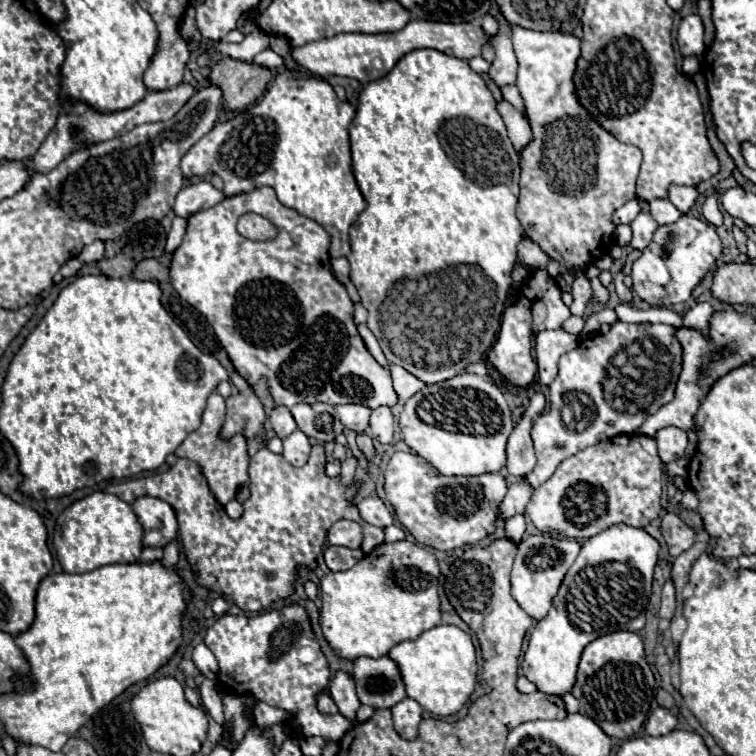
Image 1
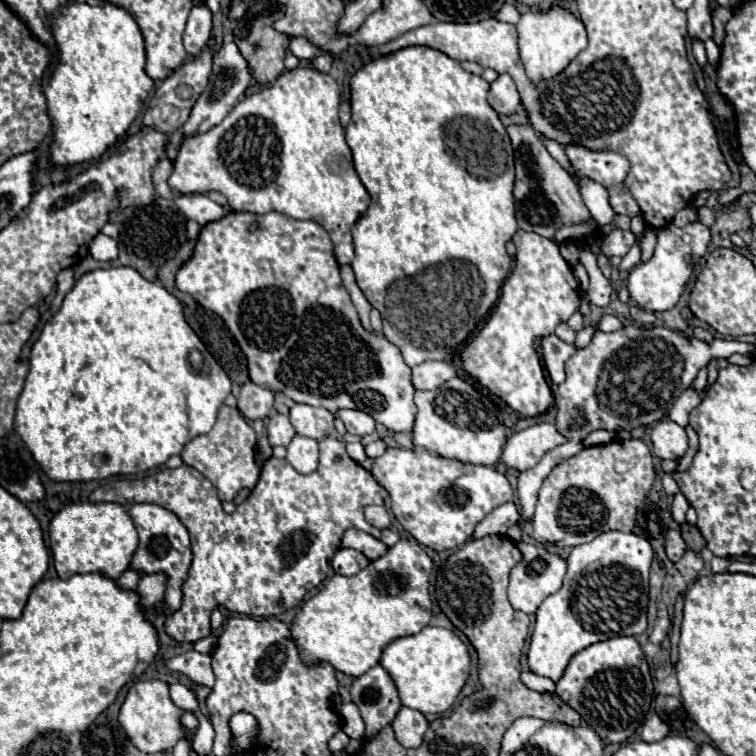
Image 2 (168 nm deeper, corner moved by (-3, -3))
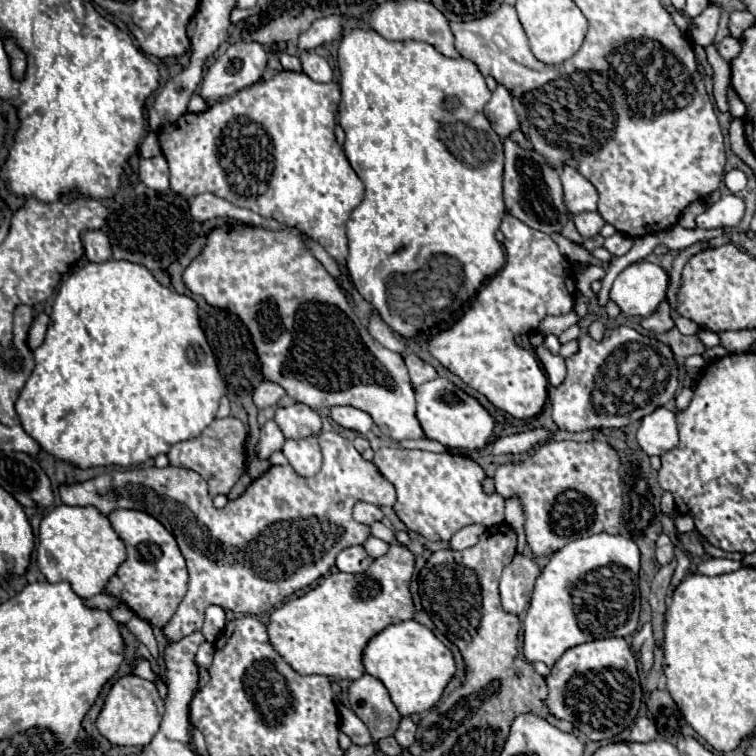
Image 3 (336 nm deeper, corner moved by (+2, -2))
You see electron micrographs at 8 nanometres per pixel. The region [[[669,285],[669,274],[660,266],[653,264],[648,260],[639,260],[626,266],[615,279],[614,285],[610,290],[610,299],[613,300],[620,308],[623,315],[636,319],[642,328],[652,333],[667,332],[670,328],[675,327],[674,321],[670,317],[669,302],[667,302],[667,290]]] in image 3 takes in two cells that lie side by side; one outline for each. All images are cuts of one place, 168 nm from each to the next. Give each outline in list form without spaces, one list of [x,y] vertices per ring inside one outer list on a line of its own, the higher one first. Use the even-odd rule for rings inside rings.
[[[644,259],[626,266],[618,274],[609,296],[623,315],[640,319],[657,313],[661,302],[667,300],[668,285],[666,270]]]
[[[667,300],[661,302],[657,309],[657,313],[640,318],[638,323],[641,324],[642,328],[651,331],[654,334],[667,332],[667,330],[670,330],[670,328],[675,327],[674,321],[672,321],[669,313],[669,302],[667,302]]]

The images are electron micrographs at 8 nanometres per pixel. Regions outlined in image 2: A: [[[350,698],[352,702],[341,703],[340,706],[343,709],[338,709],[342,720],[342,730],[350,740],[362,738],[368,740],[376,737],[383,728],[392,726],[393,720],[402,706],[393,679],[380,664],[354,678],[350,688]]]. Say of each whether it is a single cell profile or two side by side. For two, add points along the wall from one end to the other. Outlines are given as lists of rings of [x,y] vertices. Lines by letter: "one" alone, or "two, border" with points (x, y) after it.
A: two, border (351, 702), (358, 709), (364, 722), (365, 737)

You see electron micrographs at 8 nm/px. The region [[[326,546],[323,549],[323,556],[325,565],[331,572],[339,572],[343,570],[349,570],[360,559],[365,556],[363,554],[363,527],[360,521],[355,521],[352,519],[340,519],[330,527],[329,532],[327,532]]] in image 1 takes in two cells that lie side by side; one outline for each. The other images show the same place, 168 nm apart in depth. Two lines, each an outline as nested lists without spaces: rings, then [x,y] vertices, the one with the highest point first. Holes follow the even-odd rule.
[[[340,519],[327,532],[327,544],[350,549],[361,549],[363,545],[363,527],[360,521]]]
[[[326,544],[323,549],[325,565],[331,572],[349,570],[365,556],[363,549],[350,549],[342,546]]]

